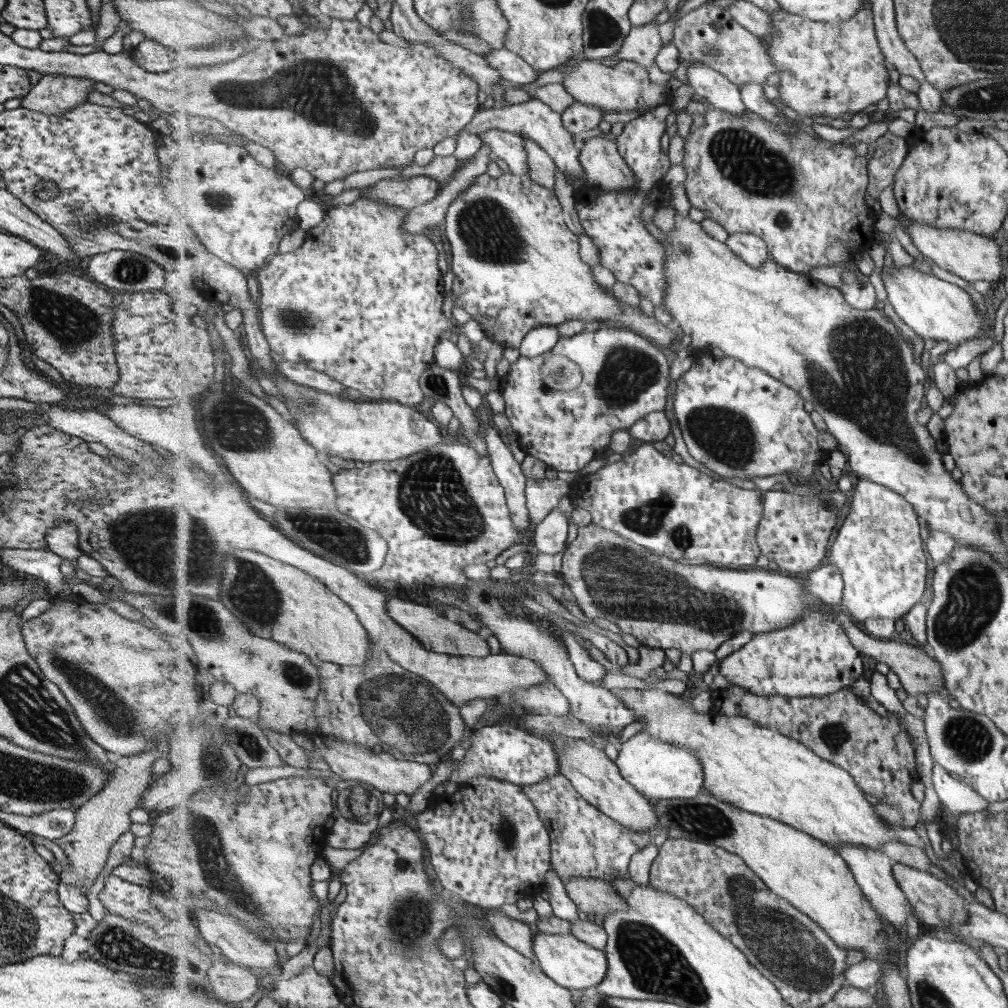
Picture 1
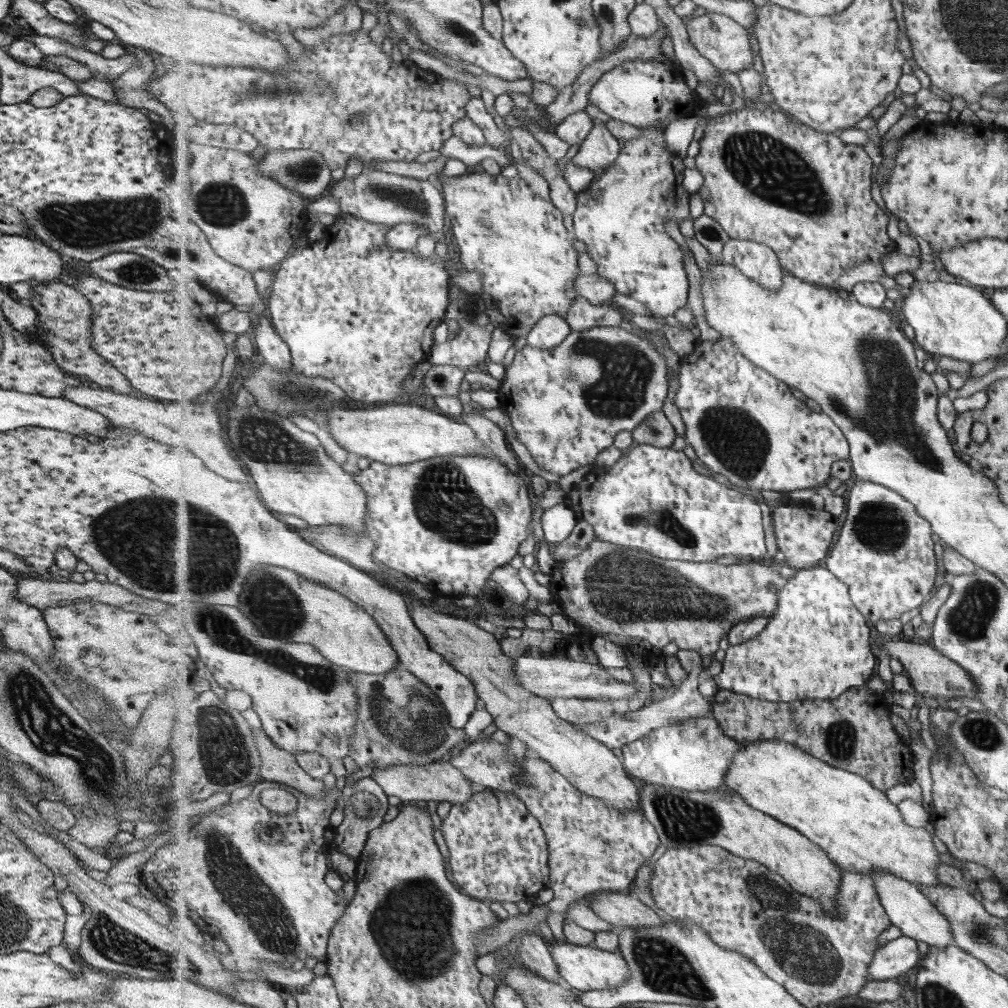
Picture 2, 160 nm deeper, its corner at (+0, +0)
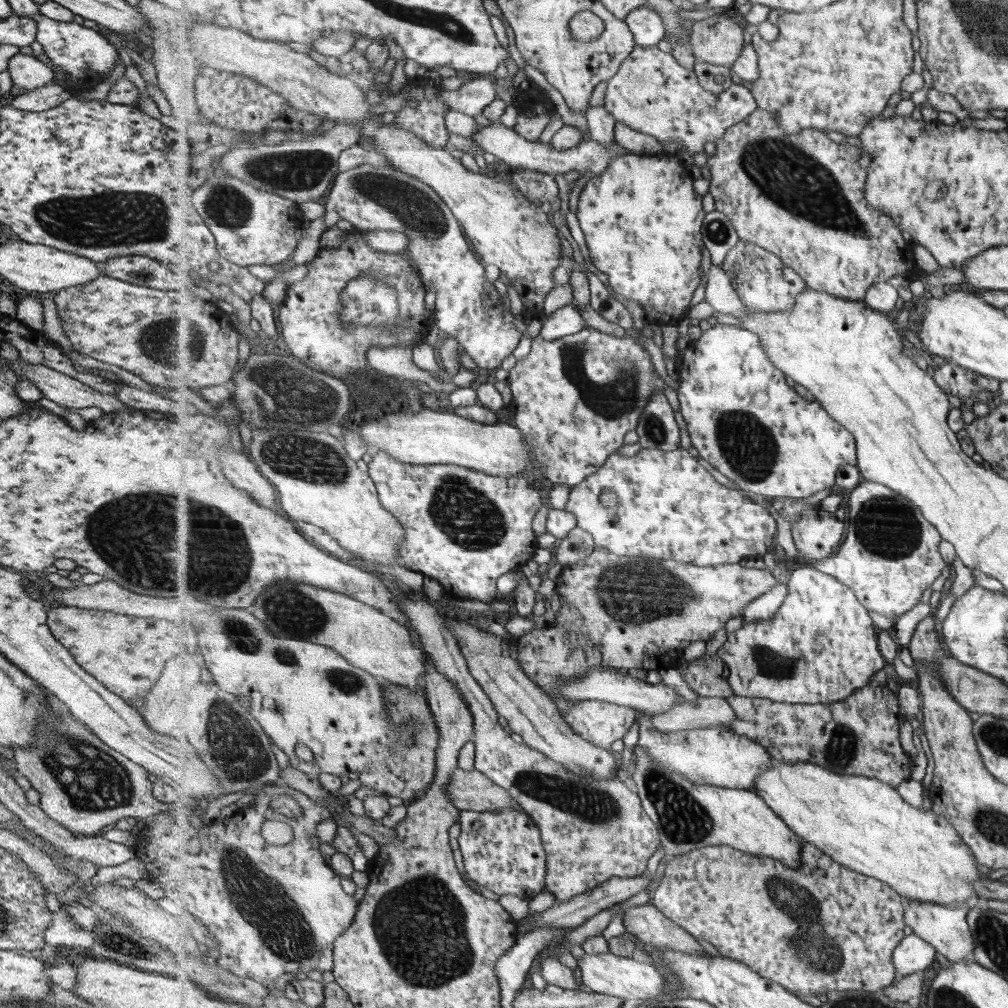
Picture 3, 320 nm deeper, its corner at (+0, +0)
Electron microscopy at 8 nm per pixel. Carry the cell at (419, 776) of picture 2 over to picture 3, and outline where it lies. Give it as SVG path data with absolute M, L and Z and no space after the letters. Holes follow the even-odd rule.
M457 769L447 785L447 794L462 811L503 810L518 804L505 788L497 786L479 770Z

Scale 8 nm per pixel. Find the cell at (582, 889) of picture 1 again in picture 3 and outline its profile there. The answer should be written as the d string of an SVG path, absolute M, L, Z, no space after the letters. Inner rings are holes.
M653 904L630 907L624 913L623 924L629 933L649 945L684 950L689 954L707 952L705 946L697 942L697 937L679 926Z

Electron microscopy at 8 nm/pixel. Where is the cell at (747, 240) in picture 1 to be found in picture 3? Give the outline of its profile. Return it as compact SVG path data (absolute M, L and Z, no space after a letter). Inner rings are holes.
M740 240L729 252L722 267L730 276L733 287L744 305L761 313L791 311L797 305L799 294L805 293L808 288L801 275L788 267L780 256L749 241Z

